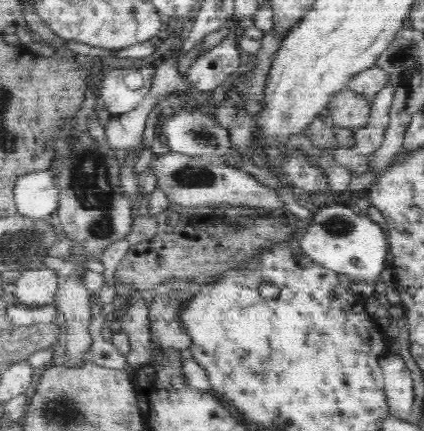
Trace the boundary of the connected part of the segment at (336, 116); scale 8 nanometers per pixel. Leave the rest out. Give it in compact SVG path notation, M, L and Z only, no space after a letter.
M344 89L333 96L325 114L331 118L335 127L354 132L369 122L370 108L371 102L353 91Z

